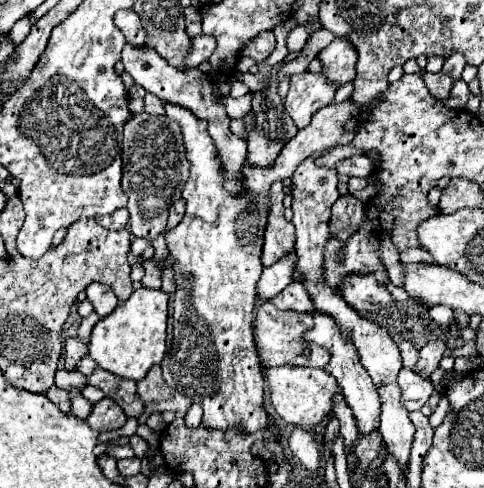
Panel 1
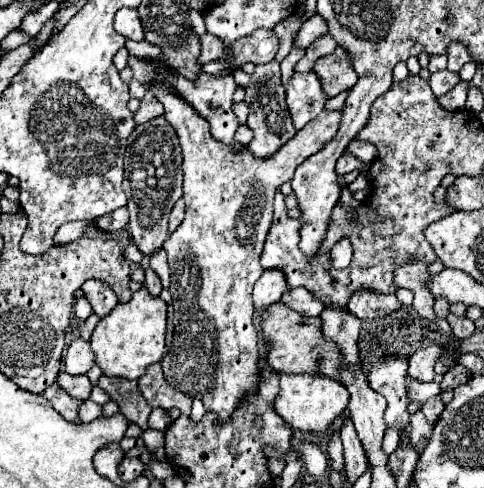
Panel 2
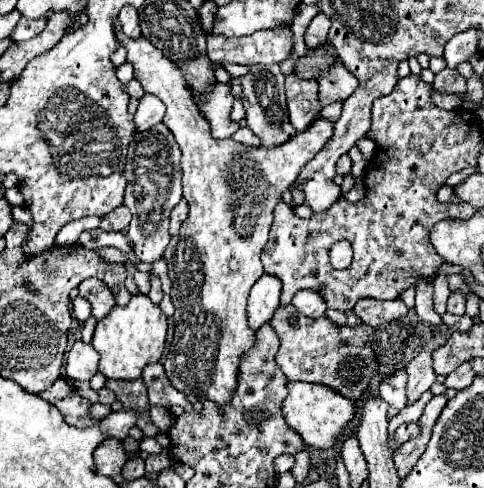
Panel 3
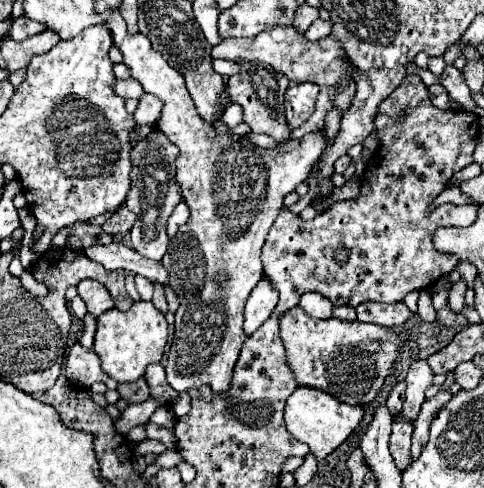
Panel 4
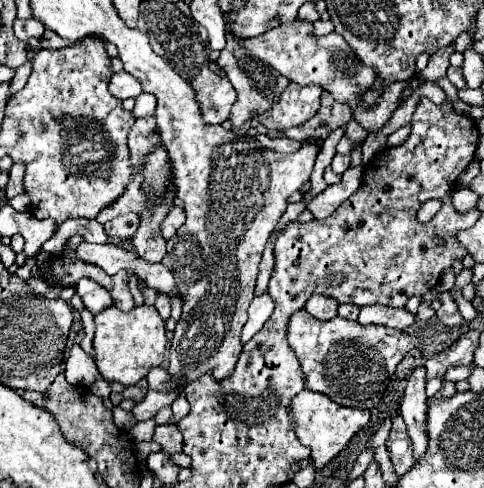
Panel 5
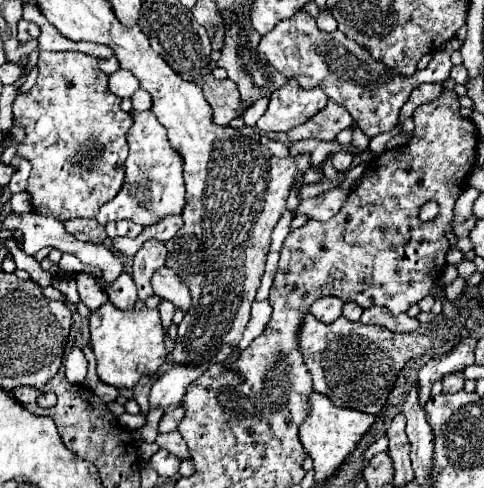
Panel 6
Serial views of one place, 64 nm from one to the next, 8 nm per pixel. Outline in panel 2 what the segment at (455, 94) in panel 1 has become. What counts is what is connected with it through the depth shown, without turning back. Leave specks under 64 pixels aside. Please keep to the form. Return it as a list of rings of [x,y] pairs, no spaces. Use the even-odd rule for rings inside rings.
[[[460,82],[454,90],[446,92],[444,96],[438,96],[438,104],[446,110],[462,110],[464,102],[466,102],[466,92],[468,92],[468,84]]]

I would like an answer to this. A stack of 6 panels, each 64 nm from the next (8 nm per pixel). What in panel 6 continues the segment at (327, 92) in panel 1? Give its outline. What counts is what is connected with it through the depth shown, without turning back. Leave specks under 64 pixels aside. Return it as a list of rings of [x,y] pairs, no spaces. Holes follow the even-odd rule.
[[[288,80],[282,88],[272,92],[270,106],[262,118],[264,132],[288,132],[298,124],[310,120],[326,106],[328,98],[318,90],[304,90],[296,80]]]

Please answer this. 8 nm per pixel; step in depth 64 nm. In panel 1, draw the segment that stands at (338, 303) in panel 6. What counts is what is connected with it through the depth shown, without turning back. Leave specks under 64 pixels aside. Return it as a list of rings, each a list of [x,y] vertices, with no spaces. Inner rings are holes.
[[[300,282],[288,284],[276,298],[272,298],[274,306],[282,310],[294,310],[294,312],[304,312],[304,314],[314,314],[316,308],[312,304],[312,298],[308,292],[304,292],[304,286]]]

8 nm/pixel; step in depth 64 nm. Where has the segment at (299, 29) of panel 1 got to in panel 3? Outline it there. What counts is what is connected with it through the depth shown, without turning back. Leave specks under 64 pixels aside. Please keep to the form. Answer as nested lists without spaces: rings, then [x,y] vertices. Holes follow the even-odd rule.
[[[320,12],[308,26],[306,30],[306,36],[304,36],[304,42],[308,48],[318,48],[322,44],[326,44],[326,36],[328,36],[328,30],[330,30],[330,20]]]

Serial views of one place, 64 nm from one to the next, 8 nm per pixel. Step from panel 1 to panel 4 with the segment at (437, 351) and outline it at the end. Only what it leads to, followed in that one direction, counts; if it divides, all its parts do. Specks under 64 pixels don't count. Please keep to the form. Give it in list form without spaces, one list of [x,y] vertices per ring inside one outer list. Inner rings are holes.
[[[416,360],[406,376],[406,400],[404,400],[404,408],[402,408],[402,416],[408,422],[414,422],[420,414],[420,406],[424,404],[424,392],[426,388],[432,384],[432,370],[428,366],[426,360]]]

